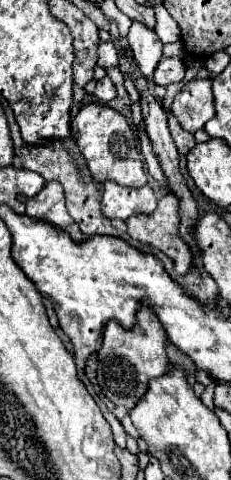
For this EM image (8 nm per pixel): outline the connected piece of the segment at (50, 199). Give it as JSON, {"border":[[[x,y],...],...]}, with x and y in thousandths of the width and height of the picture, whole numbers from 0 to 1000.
{"border":[[[208,377],[156,410],[113,415],[113,448],[147,456],[182,456],[286,481],[320,506],[364,502],[355,481],[338,477],[329,460],[286,444],[286,415],[268,402],[268,385],[251,385],[251,377]]]}

